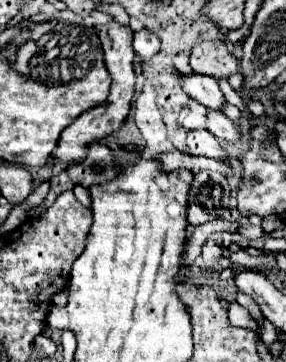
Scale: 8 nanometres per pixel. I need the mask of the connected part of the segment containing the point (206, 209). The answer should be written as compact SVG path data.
M200 170L188 190L188 224L198 226L220 218L230 200L230 186L226 176L214 170Z

